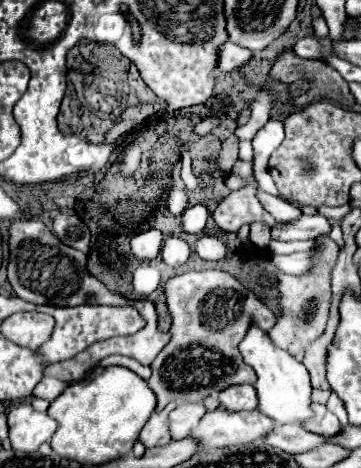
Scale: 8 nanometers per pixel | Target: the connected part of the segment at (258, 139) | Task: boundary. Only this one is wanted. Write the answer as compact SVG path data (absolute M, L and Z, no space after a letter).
M270 119L270 121L268 121L268 123L266 123L266 125L264 125L264 127L262 127L262 129L260 129L260 131L258 131L258 133L256 133L256 137L254 137L254 139L252 139L252 149L254 149L254 171L256 171L256 181L258 181L258 185L260 185L260 187L262 187L262 189L264 189L264 191L266 191L266 193L272 193L272 195L276 195L277 197L280 197L280 198L284 199L285 201L288 201L288 203L298 207L300 209L300 211L306 215L315 215L317 213L315 207L300 207L296 202L282 197L278 193L278 191L276 191L276 187L274 187L274 181L272 181L272 177L270 177L270 173L268 173L268 159L270 159L270 155L272 155L272 151L274 151L274 149L276 149L276 147L278 147L278 145L280 145L280 143L282 143L282 139L284 139L284 125L282 125L282 121L278 121L278 119Z

